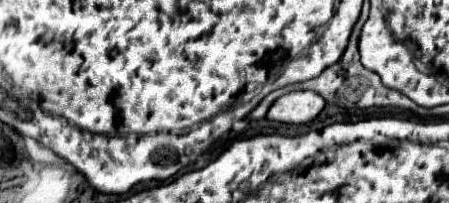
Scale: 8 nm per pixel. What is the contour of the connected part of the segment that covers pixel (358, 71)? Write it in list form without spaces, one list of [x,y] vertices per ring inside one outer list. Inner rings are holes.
[[[352,35],[350,43],[348,43],[348,47],[346,47],[346,51],[344,51],[344,55],[342,55],[332,67],[326,67],[316,79],[310,79],[308,83],[294,83],[294,85],[288,85],[288,87],[282,87],[282,89],[272,91],[270,95],[266,95],[266,97],[260,101],[260,105],[250,113],[250,117],[252,117],[252,119],[262,119],[262,117],[266,117],[270,105],[272,105],[278,97],[286,95],[286,93],[290,93],[290,91],[296,91],[296,89],[312,89],[312,91],[316,91],[318,95],[322,95],[326,101],[336,103],[336,105],[340,105],[340,107],[358,107],[358,109],[366,109],[366,107],[402,107],[402,109],[410,109],[410,111],[414,111],[414,113],[418,113],[418,115],[420,115],[422,111],[430,111],[430,109],[418,107],[418,105],[412,103],[406,95],[400,95],[400,91],[394,91],[394,89],[384,87],[384,85],[380,83],[380,77],[378,77],[376,73],[372,73],[372,71],[368,71],[366,67],[362,67],[360,55],[358,55],[358,47],[356,47],[356,35]]]

